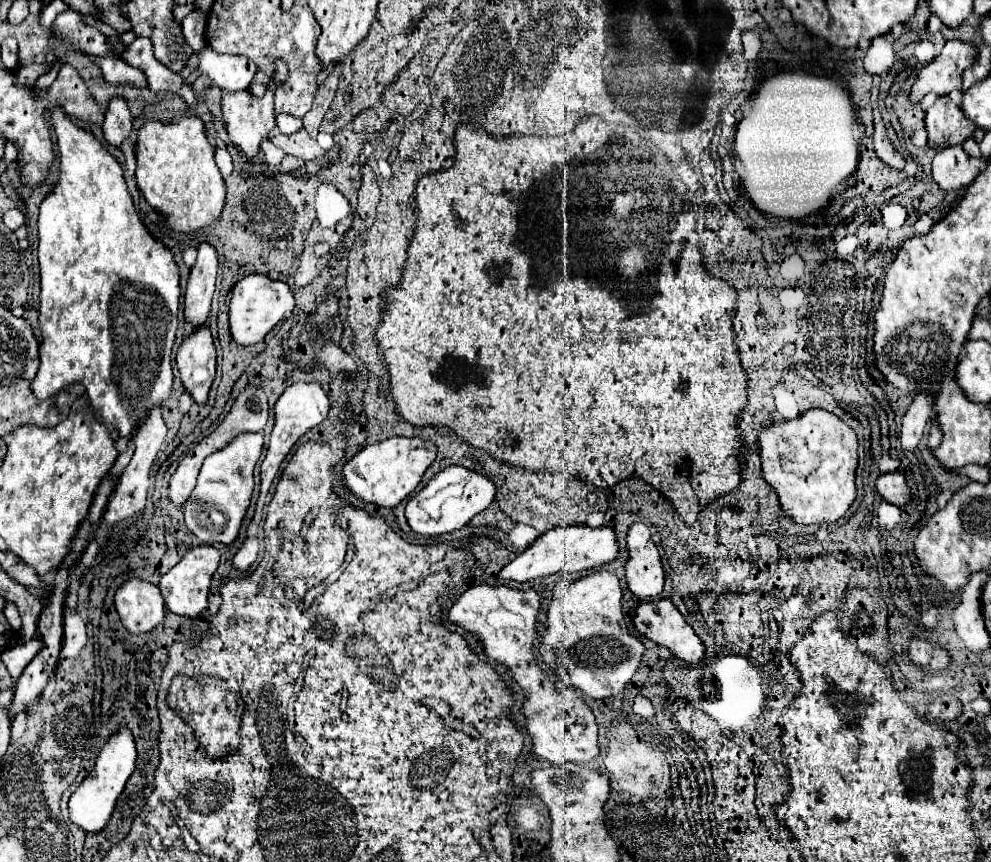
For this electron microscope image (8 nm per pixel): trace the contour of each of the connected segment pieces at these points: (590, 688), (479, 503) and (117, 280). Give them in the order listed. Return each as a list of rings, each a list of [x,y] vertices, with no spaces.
[[[597,571],[569,585],[557,583],[553,601],[547,609],[547,623],[545,623],[545,631],[543,631],[540,644],[541,660],[549,669],[554,670],[553,673],[563,685],[579,689],[591,699],[605,699],[605,697],[619,695],[629,683],[629,679],[635,675],[641,663],[641,655],[645,651],[643,643],[635,635],[631,635],[623,623],[621,597],[623,593],[619,587],[619,579],[609,571]]]
[[[451,465],[439,471],[419,493],[415,493],[407,501],[405,517],[415,533],[435,537],[465,527],[477,513],[481,513],[491,505],[493,497],[495,497],[495,485],[487,477],[469,471],[465,467]]]
[[[61,109],[51,111],[51,123],[61,153],[61,175],[55,189],[39,207],[41,365],[31,381],[31,391],[37,399],[49,399],[69,385],[81,383],[101,421],[111,425],[119,437],[129,437],[131,429],[139,427],[147,413],[161,407],[171,395],[171,349],[179,311],[179,269],[171,251],[155,241],[141,223],[117,159],[89,131],[79,129]]]

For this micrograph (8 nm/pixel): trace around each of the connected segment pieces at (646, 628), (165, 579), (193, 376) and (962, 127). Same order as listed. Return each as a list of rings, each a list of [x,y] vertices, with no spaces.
[[[659,599],[659,601],[649,601],[649,603],[641,603],[635,611],[633,617],[633,625],[637,629],[639,635],[655,641],[657,645],[669,649],[669,653],[677,659],[681,659],[683,663],[699,663],[705,655],[705,645],[701,643],[701,639],[695,635],[695,631],[685,623],[683,615],[677,611],[677,607],[669,601],[669,599]]]
[[[199,545],[195,549],[191,549],[167,575],[161,577],[159,583],[159,591],[165,599],[165,605],[171,613],[181,615],[181,617],[189,617],[189,619],[197,619],[207,611],[207,597],[209,597],[209,585],[211,585],[211,577],[219,567],[219,551],[211,545]]]
[[[203,327],[203,331],[191,331],[179,345],[175,361],[185,391],[197,405],[205,405],[215,379],[215,345],[209,329]]]
[[[951,97],[937,99],[925,115],[925,127],[929,133],[929,145],[933,149],[961,145],[975,131],[975,123],[965,119],[959,105]]]

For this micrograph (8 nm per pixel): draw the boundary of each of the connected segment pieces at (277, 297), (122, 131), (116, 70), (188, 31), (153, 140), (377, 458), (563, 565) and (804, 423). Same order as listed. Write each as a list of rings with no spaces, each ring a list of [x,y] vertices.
[[[245,275],[241,277],[229,295],[229,329],[239,345],[259,343],[281,319],[289,317],[295,307],[293,293],[287,283],[273,281],[267,275]]]
[[[113,97],[103,123],[103,137],[109,145],[121,147],[121,143],[129,137],[129,131],[131,131],[131,115],[127,103],[121,97]]]
[[[99,55],[91,57],[95,65],[101,69],[101,75],[111,83],[111,85],[131,85],[135,89],[145,89],[147,87],[147,77],[141,69],[129,65],[127,61],[113,57],[113,55]]]
[[[193,11],[191,15],[187,15],[181,23],[181,29],[183,29],[183,37],[185,41],[189,43],[189,47],[193,49],[195,55],[199,55],[199,51],[203,49],[205,45],[205,21],[207,21],[207,15],[201,13],[201,11]]]
[[[181,117],[173,123],[145,123],[139,129],[135,157],[137,187],[147,203],[163,215],[167,229],[195,233],[219,219],[225,205],[225,181],[215,165],[213,147],[207,141],[201,119]]]
[[[391,437],[375,445],[365,445],[355,457],[351,457],[343,467],[343,485],[353,495],[367,503],[393,509],[405,497],[409,497],[421,483],[423,473],[435,461],[437,447],[431,441],[419,437]]]
[[[585,525],[555,527],[539,535],[521,555],[517,555],[509,565],[505,565],[497,573],[497,579],[525,583],[535,577],[553,575],[559,571],[569,571],[569,573],[587,571],[587,569],[595,569],[595,567],[611,563],[617,557],[617,553],[619,553],[619,547],[615,541],[615,531],[611,527],[597,527],[597,529],[589,529]]]
[[[809,409],[793,421],[773,423],[757,435],[761,477],[777,493],[783,513],[797,525],[821,525],[841,519],[855,499],[857,435],[839,417]]]

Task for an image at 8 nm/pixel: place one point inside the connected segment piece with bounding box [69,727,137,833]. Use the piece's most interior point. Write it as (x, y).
(90, 808)

